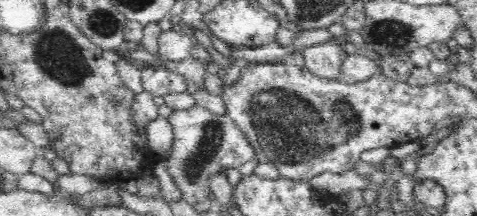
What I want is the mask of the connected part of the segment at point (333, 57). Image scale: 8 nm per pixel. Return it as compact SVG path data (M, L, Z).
M336 39L304 48L301 63L320 79L338 80L347 52Z

